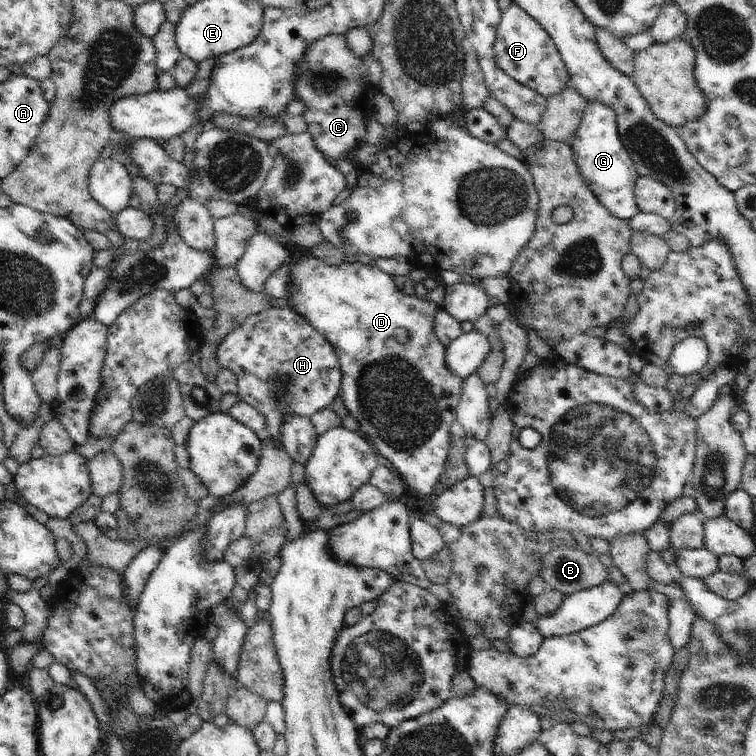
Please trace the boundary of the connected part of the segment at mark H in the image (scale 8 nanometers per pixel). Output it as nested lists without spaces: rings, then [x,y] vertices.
[[[268,307],[262,312],[256,313],[255,315],[247,318],[238,328],[235,328],[226,338],[220,343],[217,350],[217,361],[220,367],[230,369],[237,376],[239,398],[248,403],[250,406],[259,410],[266,417],[266,428],[263,428],[260,432],[257,432],[258,438],[264,440],[264,438],[274,438],[274,440],[280,441],[280,435],[283,434],[282,421],[291,414],[300,415],[303,417],[311,417],[315,412],[331,406],[332,401],[339,394],[341,387],[341,366],[338,360],[337,352],[334,347],[320,334],[311,324],[308,324],[306,320],[302,318],[294,309],[287,308],[276,308]]]

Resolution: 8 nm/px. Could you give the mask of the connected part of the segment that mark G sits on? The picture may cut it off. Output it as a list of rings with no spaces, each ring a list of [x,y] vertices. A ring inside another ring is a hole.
[[[591,101],[583,112],[581,123],[570,137],[574,162],[578,165],[583,181],[604,208],[615,217],[629,221],[639,213],[634,187],[638,171],[618,136],[617,118],[613,108]]]

